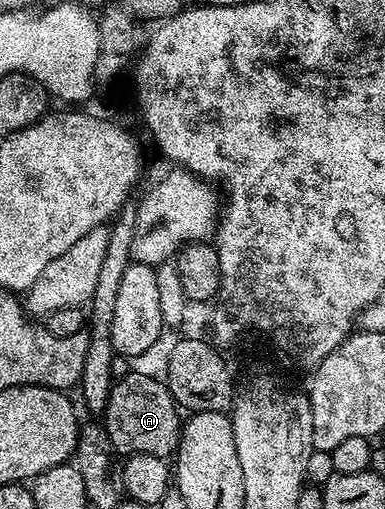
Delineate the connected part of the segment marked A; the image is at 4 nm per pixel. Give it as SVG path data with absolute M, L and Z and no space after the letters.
M129 372L109 392L108 406L102 413L102 425L117 455L145 454L168 460L180 445L182 417L179 413L181 411L161 379L159 382L148 374Z

